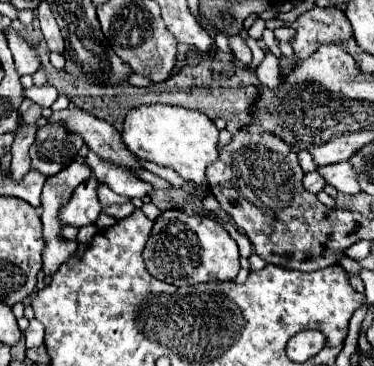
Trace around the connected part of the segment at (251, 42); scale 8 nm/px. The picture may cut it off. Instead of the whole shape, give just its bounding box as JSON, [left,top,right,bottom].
[246,36,265,70]

